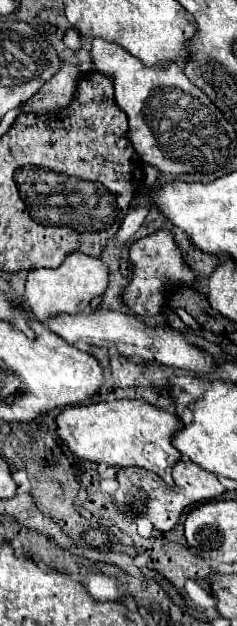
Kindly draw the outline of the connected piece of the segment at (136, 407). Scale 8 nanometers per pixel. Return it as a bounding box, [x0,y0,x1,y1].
[57,399,183,483]

